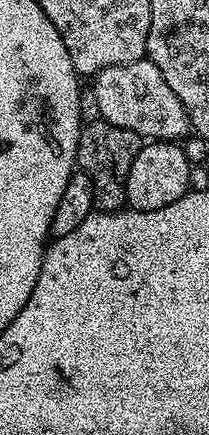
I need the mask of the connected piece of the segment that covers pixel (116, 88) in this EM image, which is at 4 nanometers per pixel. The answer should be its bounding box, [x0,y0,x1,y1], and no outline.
[91,57,190,140]

